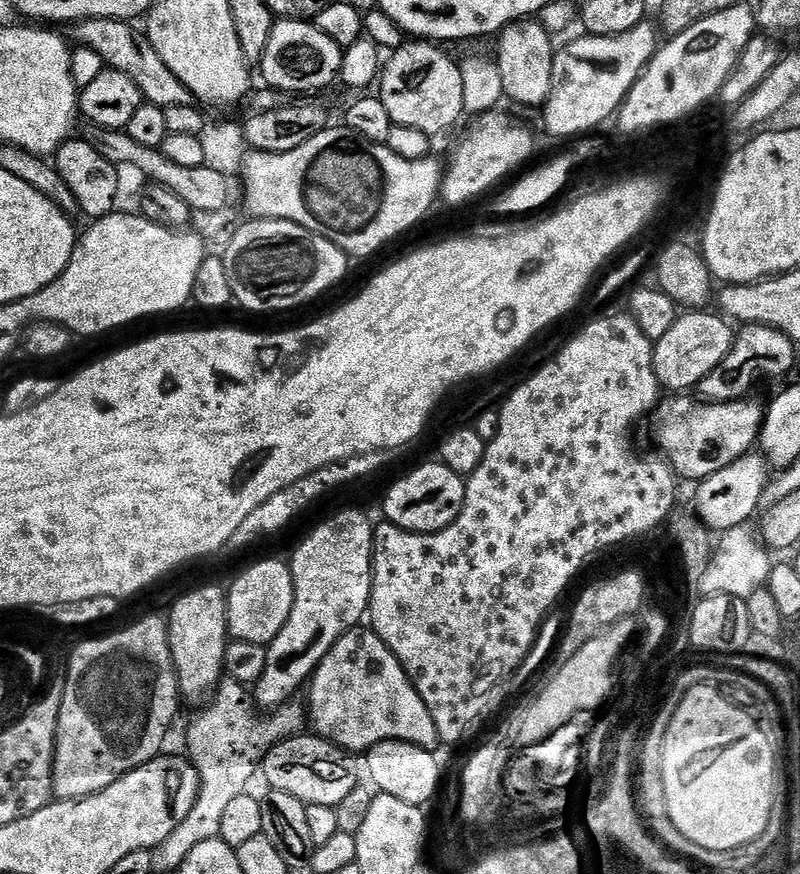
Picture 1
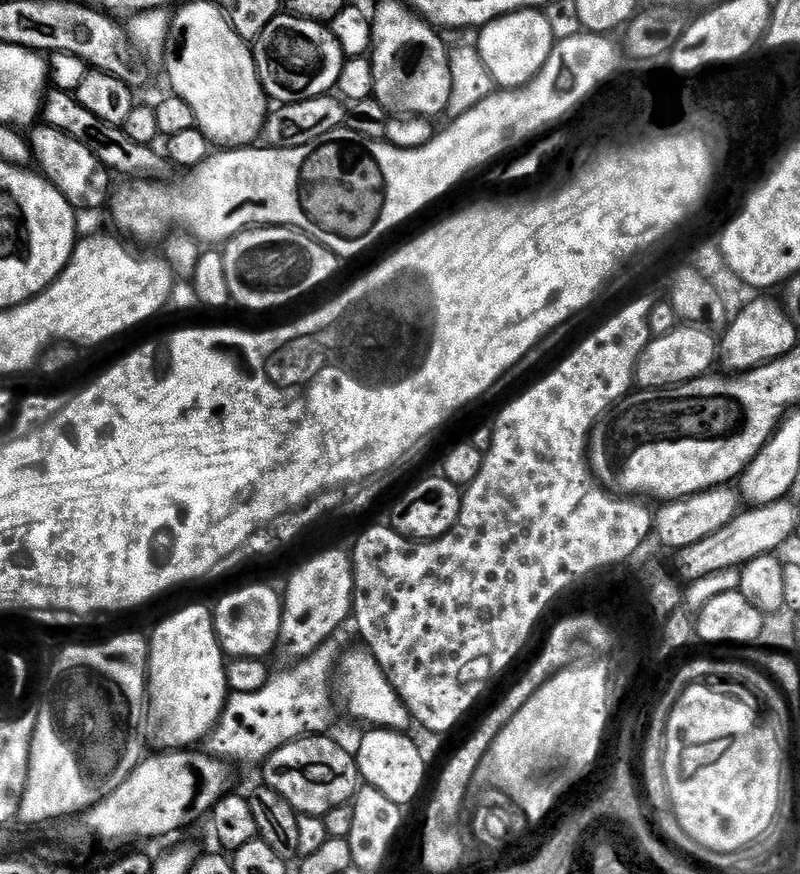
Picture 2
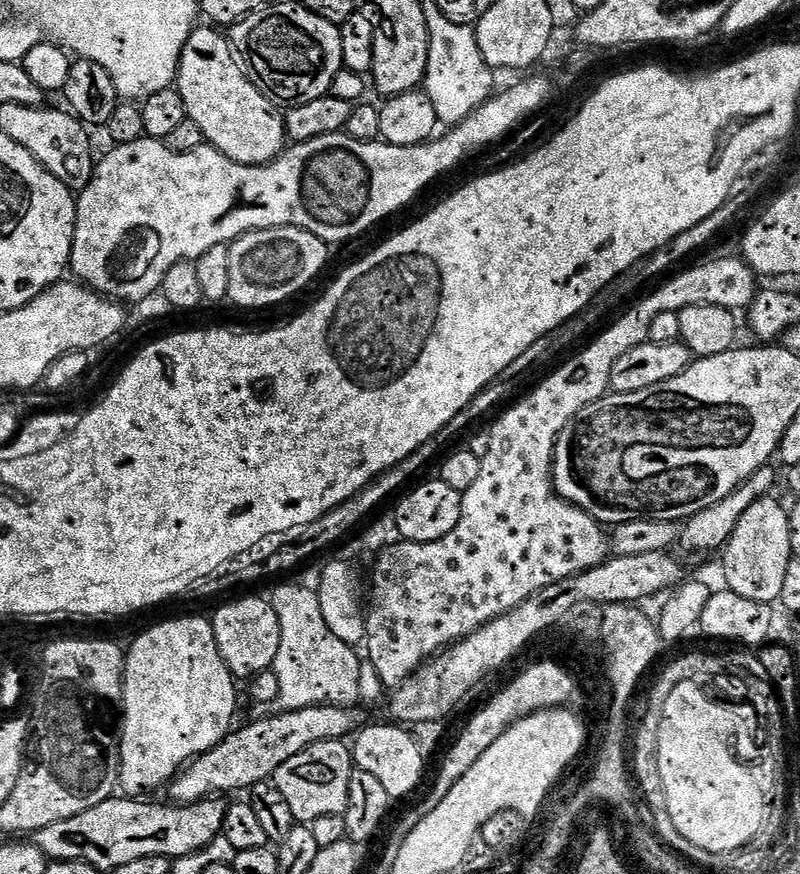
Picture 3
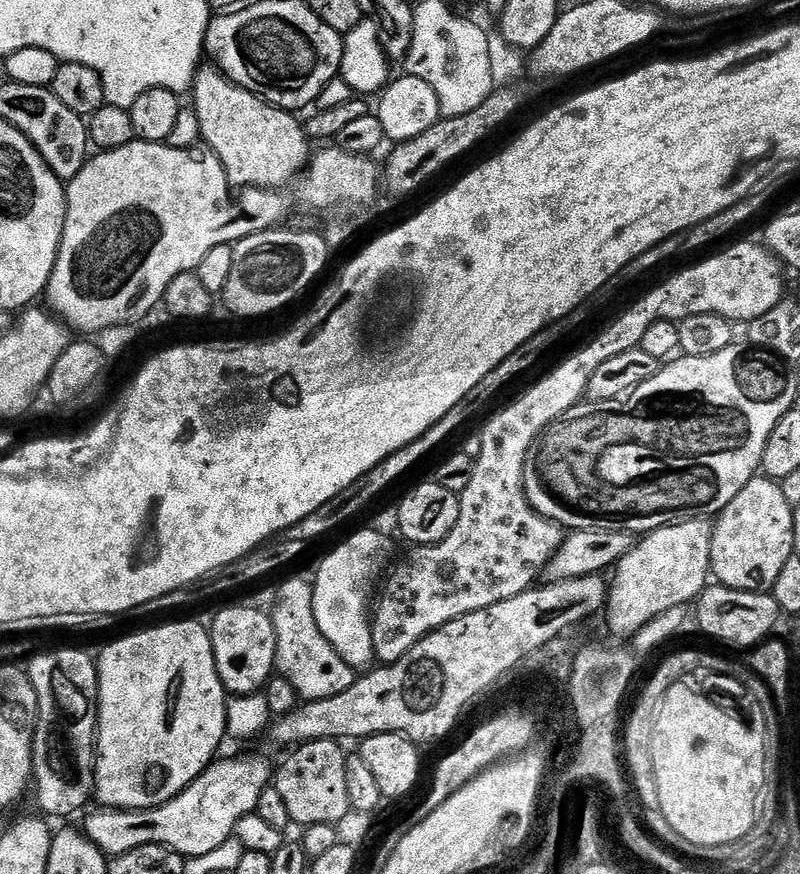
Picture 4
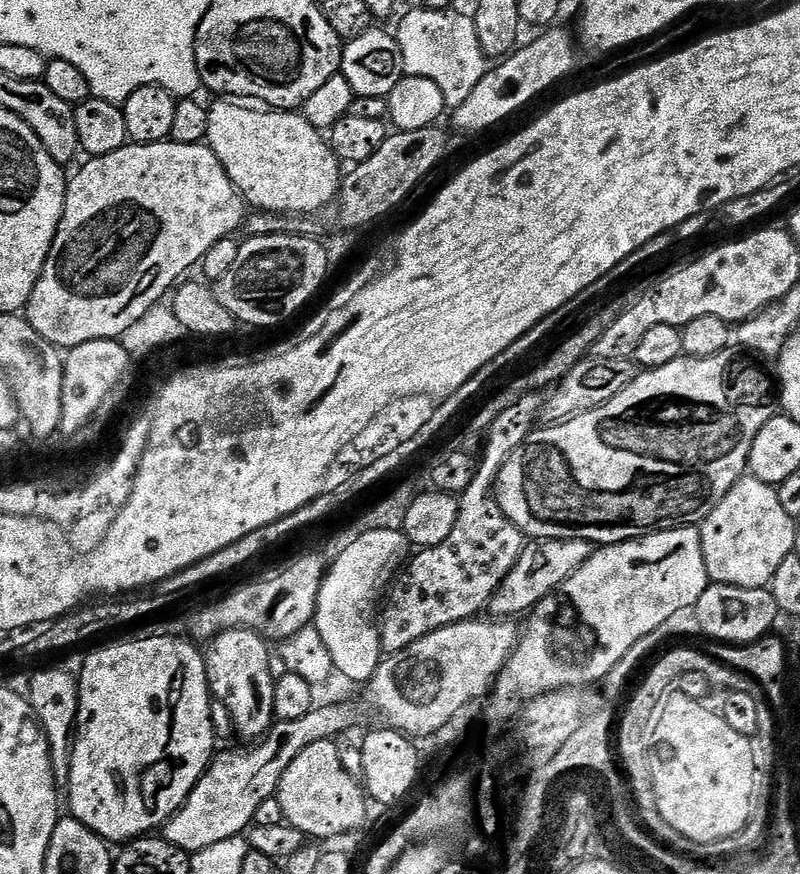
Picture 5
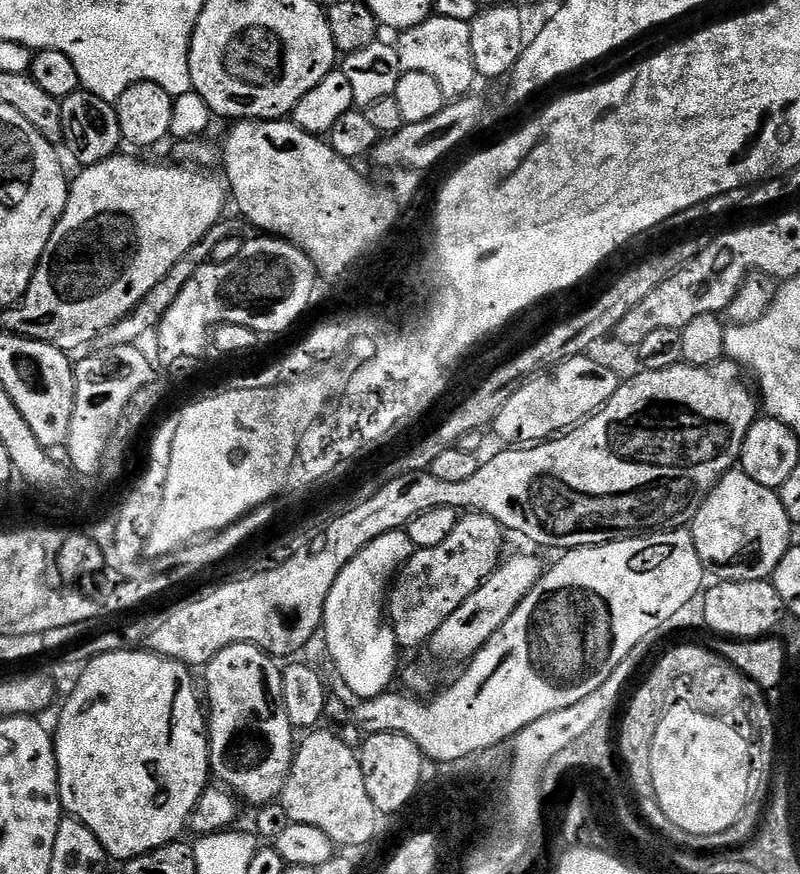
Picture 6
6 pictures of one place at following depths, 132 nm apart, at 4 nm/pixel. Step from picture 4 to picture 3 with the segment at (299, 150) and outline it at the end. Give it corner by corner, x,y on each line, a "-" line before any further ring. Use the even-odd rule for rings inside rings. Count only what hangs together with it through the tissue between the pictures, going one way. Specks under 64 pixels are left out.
207,27
193,28
176,75
175,87
182,94
187,119
198,122
205,141
226,158
239,164
269,164
286,147
284,112
246,79
229,37
215,27

